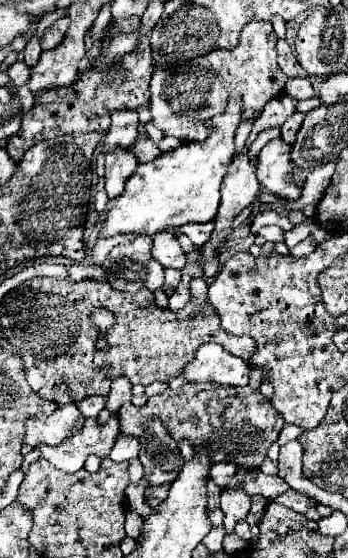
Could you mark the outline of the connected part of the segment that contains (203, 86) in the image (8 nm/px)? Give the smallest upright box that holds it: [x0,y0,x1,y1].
[148,21,288,141]

